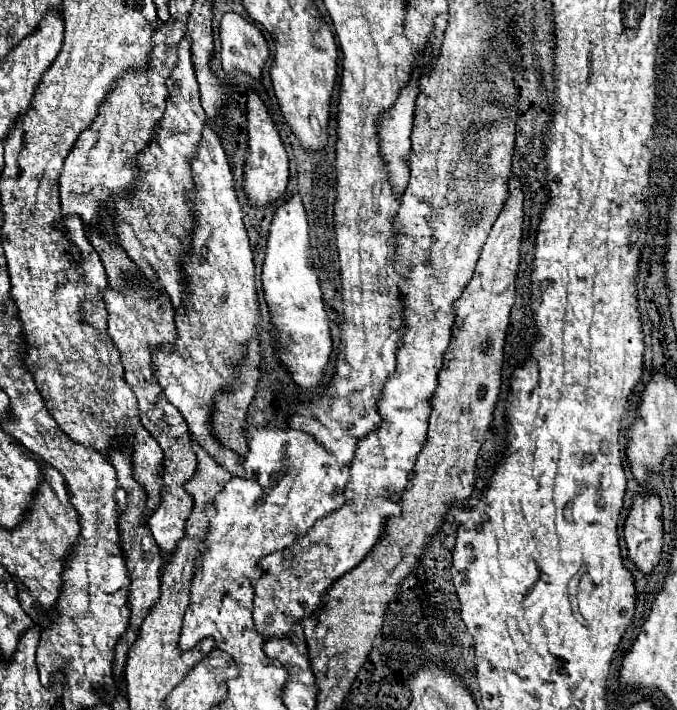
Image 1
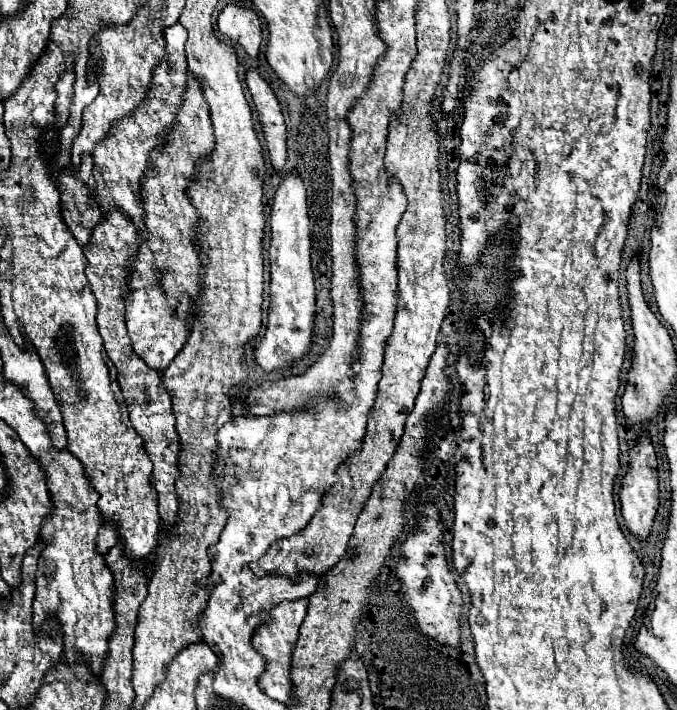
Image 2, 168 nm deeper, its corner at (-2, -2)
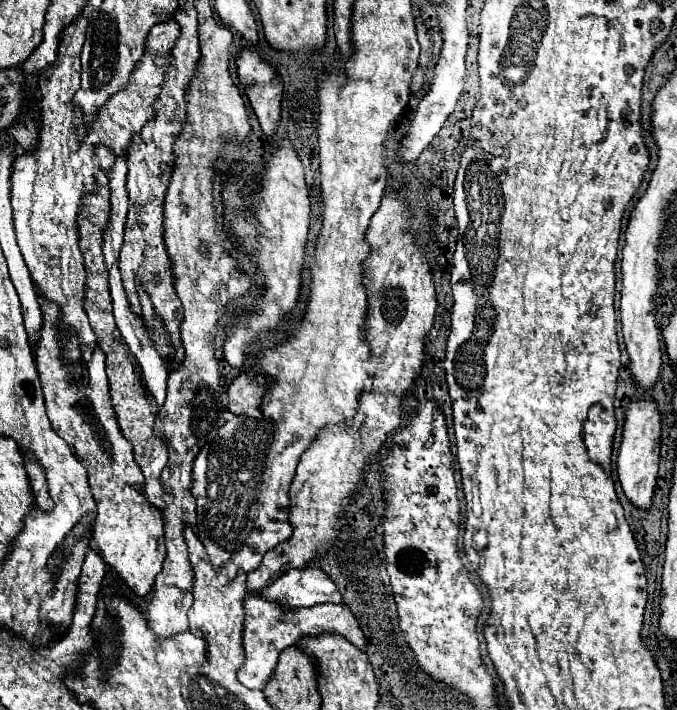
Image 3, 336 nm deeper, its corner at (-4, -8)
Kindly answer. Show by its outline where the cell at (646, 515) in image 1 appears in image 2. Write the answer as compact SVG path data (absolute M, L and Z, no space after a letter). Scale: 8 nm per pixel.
M641 437L639 443L631 449L629 473L623 477L623 487L621 487L623 519L625 519L631 535L635 535L639 541L647 541L647 537L651 535L653 519L655 519L657 507L659 507L659 479L657 479L655 469L657 469L657 461L655 461L655 451L653 451L651 439Z

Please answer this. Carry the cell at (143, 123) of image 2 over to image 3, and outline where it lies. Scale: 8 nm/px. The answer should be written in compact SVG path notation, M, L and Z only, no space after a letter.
M171 19L161 25L155 25L145 41L145 57L137 61L137 69L133 69L133 79L129 79L129 85L121 93L113 95L101 107L101 113L97 113L97 121L93 121L93 129L87 129L83 143L79 147L79 155L83 159L81 173L85 177L85 183L93 181L93 167L101 167L105 173L109 173L115 159L127 153L127 145L133 133L139 133L141 127L147 123L147 119L153 117L153 101L161 93L161 81L165 71L169 71L171 47L177 37L179 37L177 21Z

